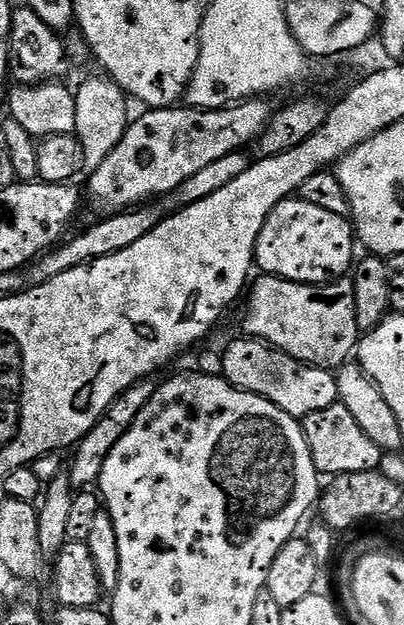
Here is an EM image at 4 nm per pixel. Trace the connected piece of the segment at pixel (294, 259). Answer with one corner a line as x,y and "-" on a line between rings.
300,198
284,200
267,218
257,239
255,264
262,273
300,284
328,284
354,267
355,229
348,219

